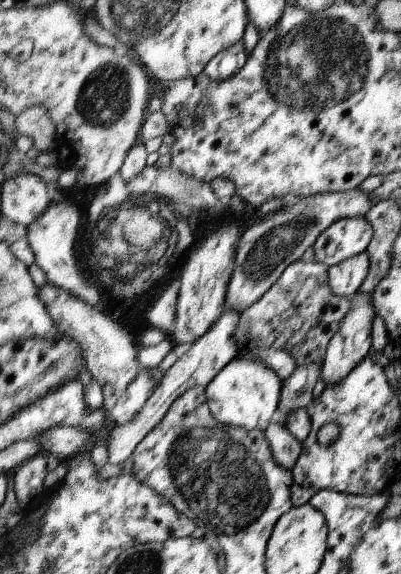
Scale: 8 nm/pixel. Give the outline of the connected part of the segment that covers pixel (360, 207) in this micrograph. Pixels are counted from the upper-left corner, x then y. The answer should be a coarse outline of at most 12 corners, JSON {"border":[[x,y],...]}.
{"border":[[358,188],[302,197],[238,242],[225,309],[240,318],[335,221]]}

